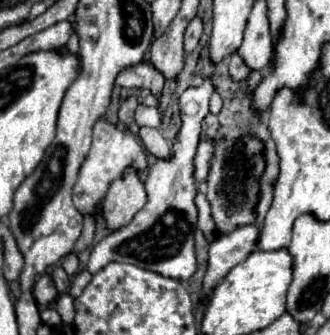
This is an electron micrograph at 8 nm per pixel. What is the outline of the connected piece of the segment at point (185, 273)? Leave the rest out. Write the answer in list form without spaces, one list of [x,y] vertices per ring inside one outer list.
[[[204,80],[198,88],[188,88],[180,96],[180,114],[182,128],[178,132],[178,142],[172,148],[170,160],[156,160],[146,178],[148,204],[132,218],[130,224],[110,232],[90,250],[88,272],[96,274],[110,262],[128,262],[150,272],[174,278],[188,280],[196,272],[196,256],[194,256],[194,230],[196,230],[196,182],[192,178],[194,170],[194,154],[200,136],[200,122],[208,114],[208,100],[214,92],[210,80]]]

